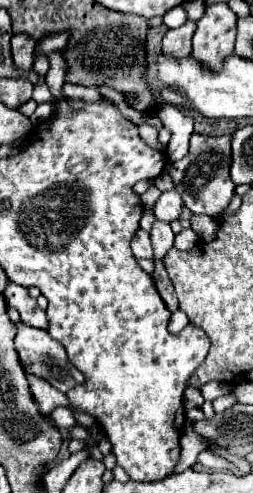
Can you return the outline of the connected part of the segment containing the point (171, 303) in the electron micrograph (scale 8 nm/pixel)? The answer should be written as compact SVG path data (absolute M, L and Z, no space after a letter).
M163 260L155 262L153 280L155 280L155 286L157 286L157 290L159 290L159 294L161 294L163 302L165 302L165 306L167 306L167 310L169 310L169 312L175 312L175 310L177 310L177 298L175 298L171 280L169 280L169 276L167 276L167 272L165 272Z

